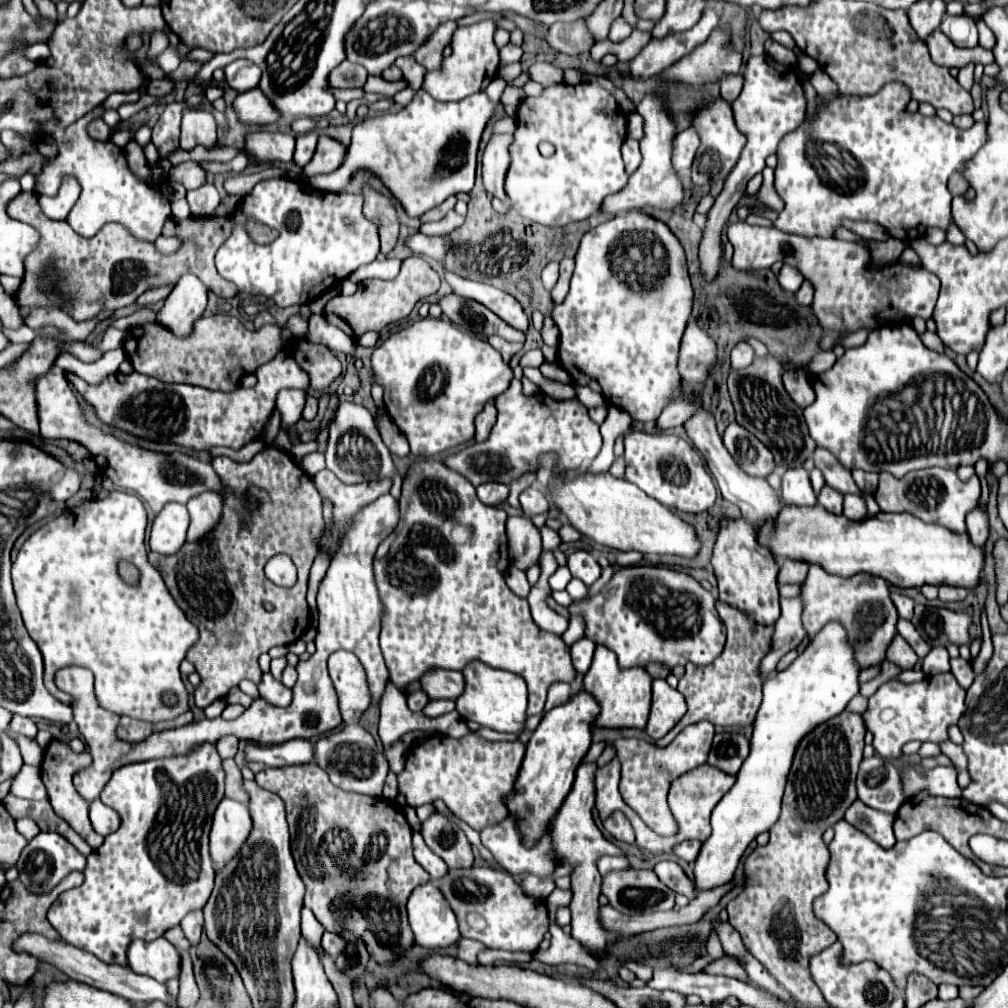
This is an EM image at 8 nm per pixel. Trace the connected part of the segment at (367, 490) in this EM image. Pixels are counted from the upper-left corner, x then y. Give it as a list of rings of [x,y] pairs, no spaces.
[[[324,469],[314,477],[314,485],[320,491],[320,495],[328,497],[334,503],[334,531],[330,535],[322,535],[320,539],[320,549],[330,547],[334,551],[348,529],[348,523],[352,515],[358,511],[358,507],[368,505],[376,501],[380,495],[388,493],[392,487],[392,479],[378,479],[378,481],[364,481],[358,485],[346,485],[332,471]]]

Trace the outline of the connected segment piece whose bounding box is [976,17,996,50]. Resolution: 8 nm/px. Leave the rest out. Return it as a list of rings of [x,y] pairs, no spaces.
[[[979,17],[976,18],[976,25],[979,34],[979,45],[985,49],[992,50],[996,43],[993,32],[987,27],[983,20],[979,20]]]

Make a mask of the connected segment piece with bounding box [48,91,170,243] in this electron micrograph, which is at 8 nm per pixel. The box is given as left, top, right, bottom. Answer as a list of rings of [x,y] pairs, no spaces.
[[[140,91],[112,93],[104,101],[104,107],[100,107],[100,111],[92,111],[92,115],[86,115],[86,119],[76,121],[72,127],[62,129],[56,127],[56,123],[48,125],[54,141],[58,143],[58,149],[66,149],[66,165],[62,163],[54,171],[62,171],[62,175],[74,175],[74,179],[82,187],[80,199],[76,201],[76,205],[70,211],[70,217],[66,219],[72,225],[72,229],[76,229],[78,235],[82,237],[96,235],[96,231],[100,231],[104,223],[120,221],[128,225],[138,239],[152,243],[160,235],[164,221],[170,217],[170,201],[158,189],[150,189],[128,171],[124,149],[120,157],[120,147],[116,147],[112,141],[106,143],[94,141],[86,133],[86,125],[94,117],[100,117],[106,109],[116,109],[122,103],[134,103],[138,99],[140,99]]]

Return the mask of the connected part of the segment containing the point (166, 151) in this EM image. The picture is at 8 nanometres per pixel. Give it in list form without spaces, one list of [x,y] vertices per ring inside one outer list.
[[[193,95],[183,102],[173,102],[166,105],[164,113],[160,115],[158,123],[152,127],[152,143],[158,147],[162,159],[166,159],[176,147],[181,132],[182,110],[188,107],[195,107],[201,101],[200,95]]]

